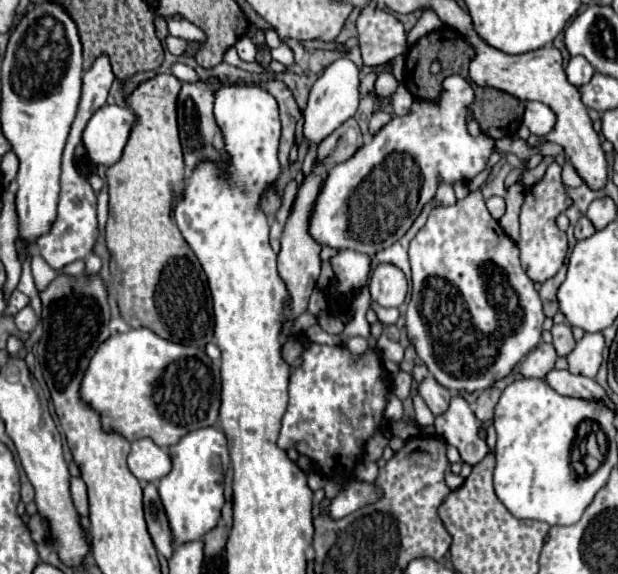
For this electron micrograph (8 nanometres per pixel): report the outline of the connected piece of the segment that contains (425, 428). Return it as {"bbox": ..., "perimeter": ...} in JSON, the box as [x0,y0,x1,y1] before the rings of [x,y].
{"bbox":[414,397,434,437],"perimeter":[[[414,397],[414,411],[416,411],[416,421],[420,425],[420,435],[422,437],[434,437],[434,415],[432,411],[426,407],[426,403],[420,397]]]}

